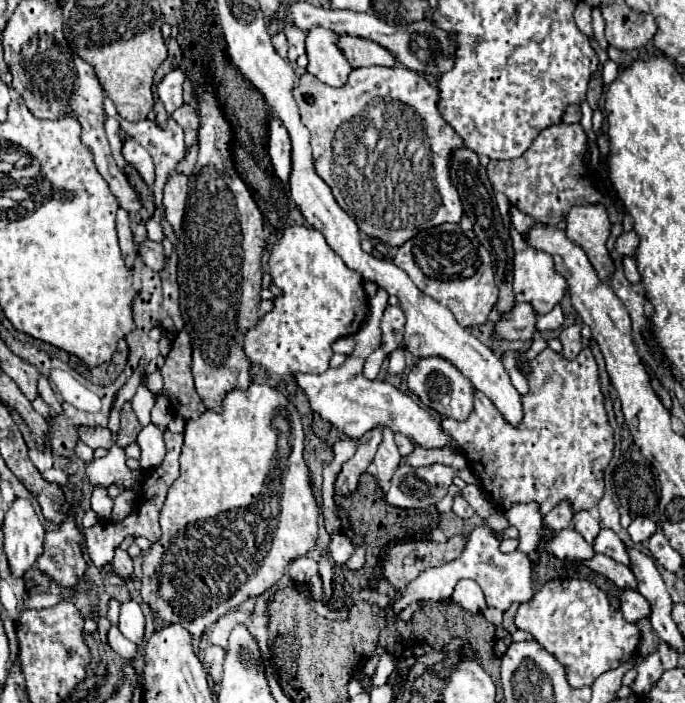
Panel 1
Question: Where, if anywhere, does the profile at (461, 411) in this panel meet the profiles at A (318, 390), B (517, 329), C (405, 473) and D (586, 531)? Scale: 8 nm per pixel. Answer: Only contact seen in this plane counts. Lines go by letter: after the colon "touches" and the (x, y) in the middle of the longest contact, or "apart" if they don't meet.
A: touches (415, 398)
B: apart
C: apart
D: apart

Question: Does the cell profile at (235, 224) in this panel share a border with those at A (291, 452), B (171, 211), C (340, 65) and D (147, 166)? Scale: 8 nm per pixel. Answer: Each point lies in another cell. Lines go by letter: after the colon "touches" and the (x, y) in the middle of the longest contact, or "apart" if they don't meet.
A: touches (225, 395)
B: touches (185, 205)
C: apart
D: apart

